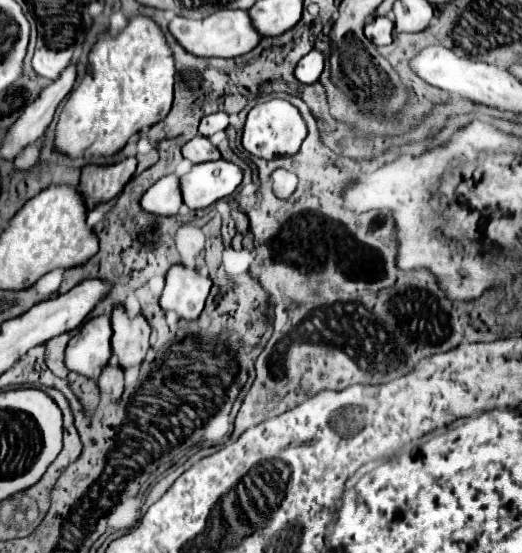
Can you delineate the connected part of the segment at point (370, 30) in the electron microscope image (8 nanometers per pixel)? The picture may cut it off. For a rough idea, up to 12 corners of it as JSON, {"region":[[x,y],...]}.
{"region":[[386,16],[364,28],[376,46],[392,44],[394,22]]}

